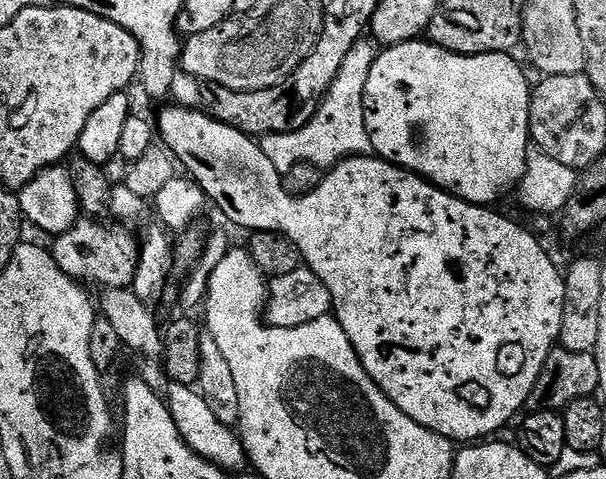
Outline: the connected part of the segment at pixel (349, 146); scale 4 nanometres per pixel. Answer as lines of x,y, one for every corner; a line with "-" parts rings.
362,40
347,52
339,76
331,84
327,96
315,112
315,116
303,128
290,134
266,134
260,139
263,156
275,164
281,175
285,175
295,164
310,162
322,168
332,168
344,158
360,158
373,154
371,136
365,123
365,89
367,76
371,76
371,64
376,60
378,51
374,43

